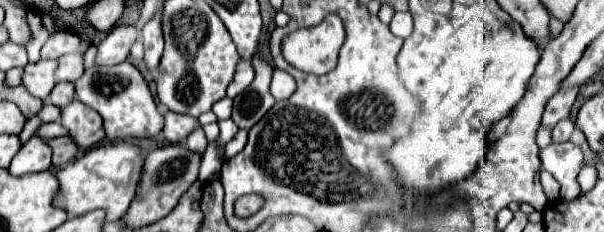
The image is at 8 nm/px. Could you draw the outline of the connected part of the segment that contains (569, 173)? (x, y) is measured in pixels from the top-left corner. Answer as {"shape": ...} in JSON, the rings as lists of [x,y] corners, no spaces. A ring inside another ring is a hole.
{"shape":[[[549,143],[539,151],[541,167],[547,169],[561,185],[561,201],[573,201],[579,197],[581,189],[577,183],[577,173],[583,167],[583,153],[573,143]]]}

